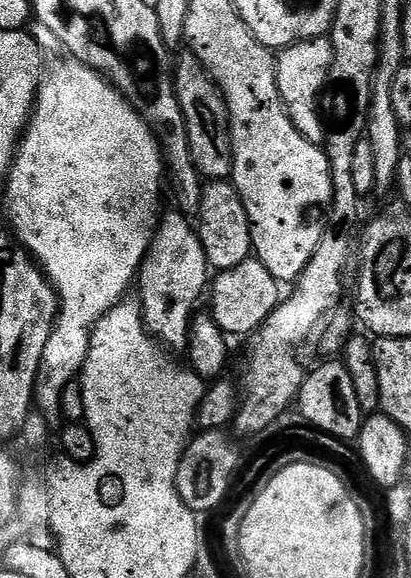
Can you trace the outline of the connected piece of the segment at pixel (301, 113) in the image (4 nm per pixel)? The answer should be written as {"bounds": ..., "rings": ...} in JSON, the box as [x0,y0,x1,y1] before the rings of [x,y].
{"bounds":[276,38,334,145],"rings":[[[329,38],[309,39],[303,43],[294,43],[291,47],[283,47],[277,52],[276,81],[280,89],[282,104],[290,114],[290,120],[308,137],[308,141],[322,145],[328,138],[328,131],[322,128],[322,115],[318,112],[318,98],[322,90],[328,87],[330,77],[330,66],[334,50]]]}

